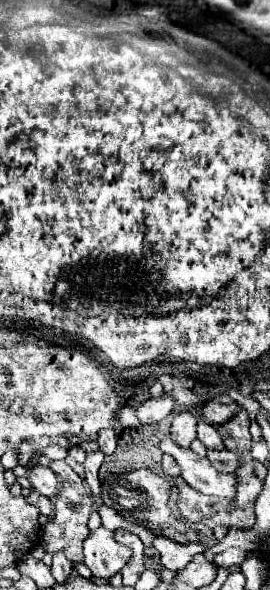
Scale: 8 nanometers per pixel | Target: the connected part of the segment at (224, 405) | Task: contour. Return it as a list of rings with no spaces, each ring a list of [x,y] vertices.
[[[226,394],[224,396],[216,396],[214,400],[210,400],[210,404],[206,404],[202,408],[204,418],[208,418],[210,424],[214,424],[214,426],[220,426],[226,420],[230,420],[236,414],[236,410],[238,410],[238,404]]]

